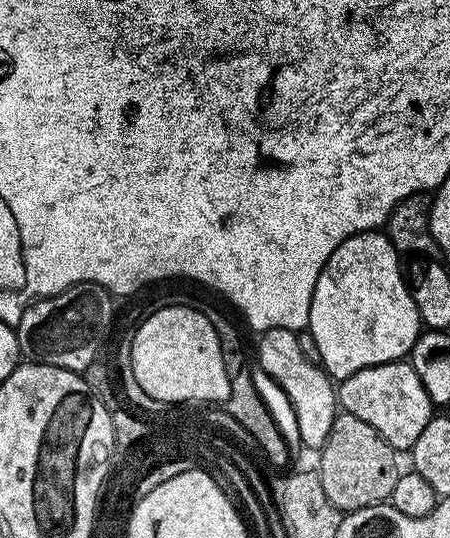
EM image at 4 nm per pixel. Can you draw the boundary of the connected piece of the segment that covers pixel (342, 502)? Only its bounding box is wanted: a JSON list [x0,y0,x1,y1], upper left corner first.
[317,412,401,512]

